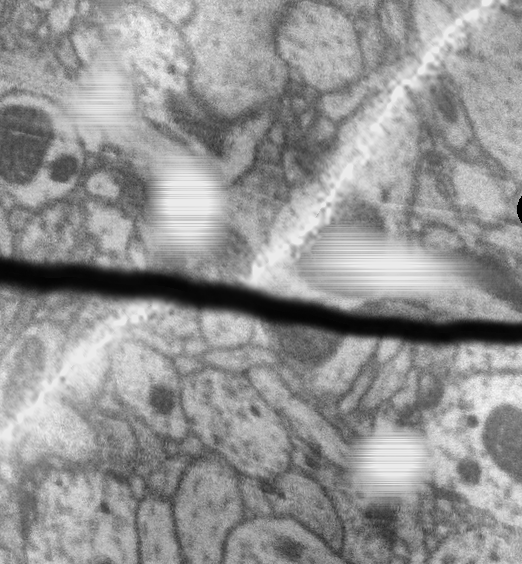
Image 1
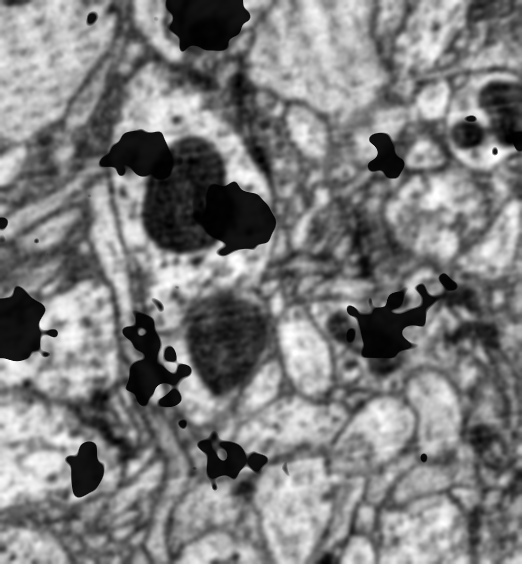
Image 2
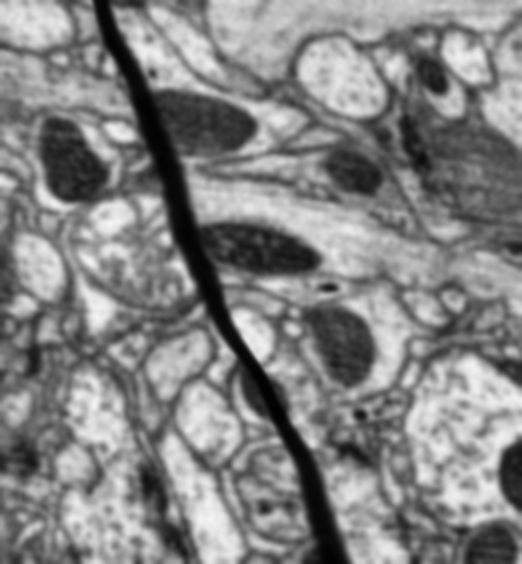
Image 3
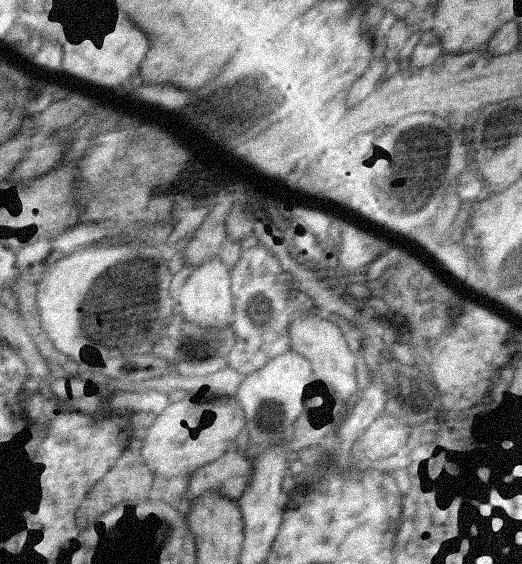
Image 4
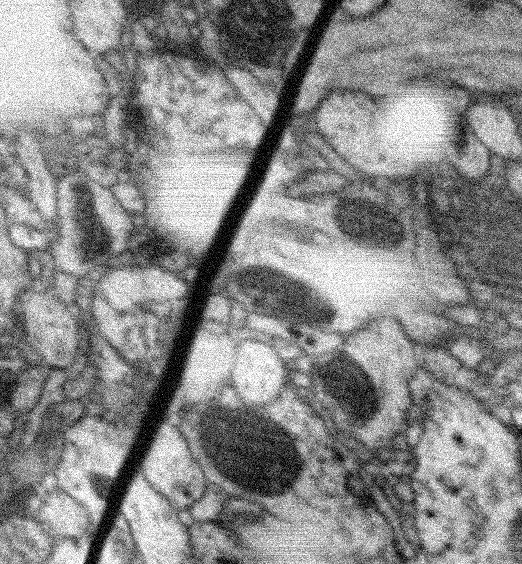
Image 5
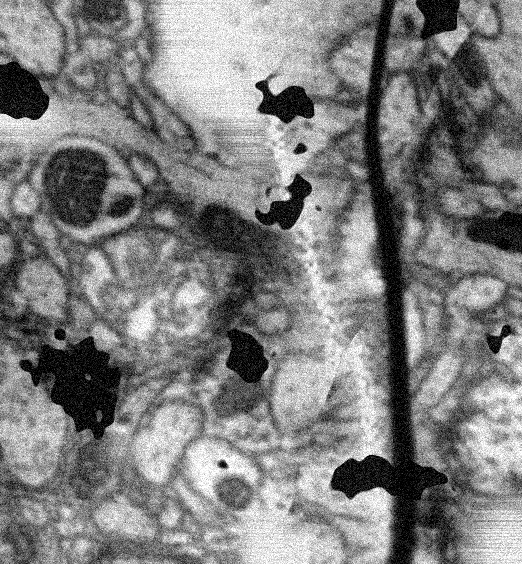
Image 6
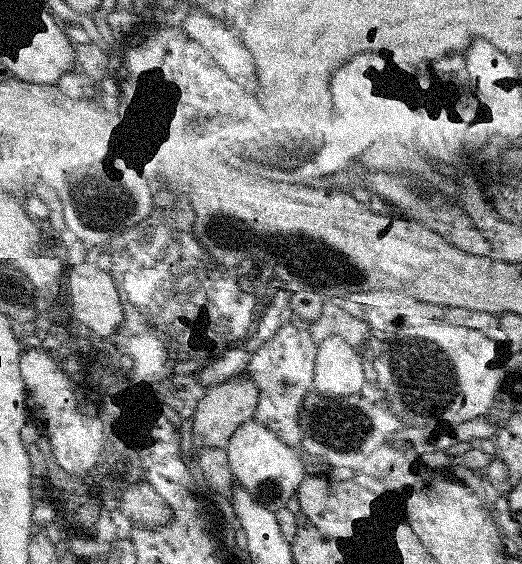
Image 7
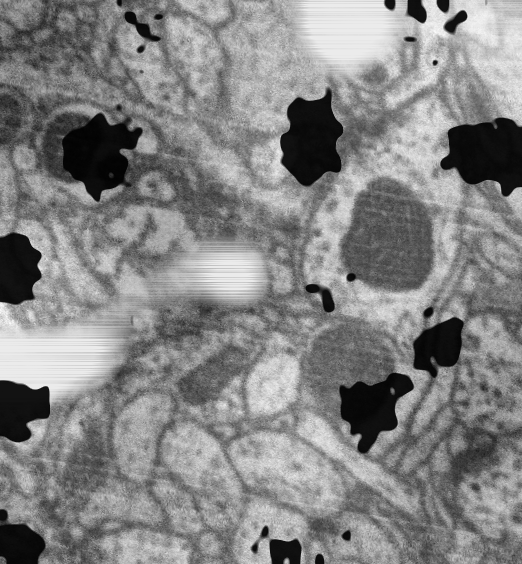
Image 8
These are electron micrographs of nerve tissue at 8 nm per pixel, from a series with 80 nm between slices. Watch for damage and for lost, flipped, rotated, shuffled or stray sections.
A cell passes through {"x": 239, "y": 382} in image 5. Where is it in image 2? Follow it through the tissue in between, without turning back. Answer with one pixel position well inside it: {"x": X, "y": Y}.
{"x": 304, "y": 354}

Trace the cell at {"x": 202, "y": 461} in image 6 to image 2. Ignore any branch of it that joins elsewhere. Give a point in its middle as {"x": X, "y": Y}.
{"x": 380, "y": 428}

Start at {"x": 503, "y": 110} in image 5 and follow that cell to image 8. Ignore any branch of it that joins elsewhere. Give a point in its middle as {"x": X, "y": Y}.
{"x": 476, "y": 15}

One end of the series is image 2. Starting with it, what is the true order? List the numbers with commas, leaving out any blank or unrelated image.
2, 8, 1, 6, 4, 7, 3, 5

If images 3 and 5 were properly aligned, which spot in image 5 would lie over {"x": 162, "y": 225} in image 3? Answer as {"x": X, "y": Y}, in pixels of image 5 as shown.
{"x": 167, "y": 300}

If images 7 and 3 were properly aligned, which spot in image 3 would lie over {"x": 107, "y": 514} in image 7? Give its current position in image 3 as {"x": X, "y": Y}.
{"x": 43, "y": 482}

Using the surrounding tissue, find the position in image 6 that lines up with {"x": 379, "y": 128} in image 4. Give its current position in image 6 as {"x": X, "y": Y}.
{"x": 123, "y": 150}

